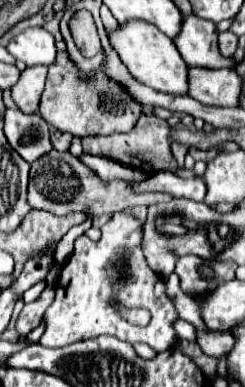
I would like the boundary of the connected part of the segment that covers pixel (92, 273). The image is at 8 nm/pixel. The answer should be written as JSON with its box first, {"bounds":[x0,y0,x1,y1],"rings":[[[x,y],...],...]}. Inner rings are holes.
{"bounds":[38,211,180,353],"rings":[[[120,211],[114,213],[112,219],[102,225],[100,241],[90,241],[86,235],[80,235],[74,241],[74,253],[62,267],[56,285],[56,299],[42,317],[46,329],[38,341],[40,345],[64,347],[98,335],[114,335],[130,345],[148,343],[158,353],[172,349],[176,345],[178,335],[174,331],[174,323],[180,317],[174,299],[166,295],[164,277],[154,273],[144,257],[142,237],[144,237],[142,221],[132,213]],[[112,301],[116,301],[124,309],[136,309],[136,307],[150,309],[152,313],[150,323],[146,327],[130,325],[112,305]]]}

